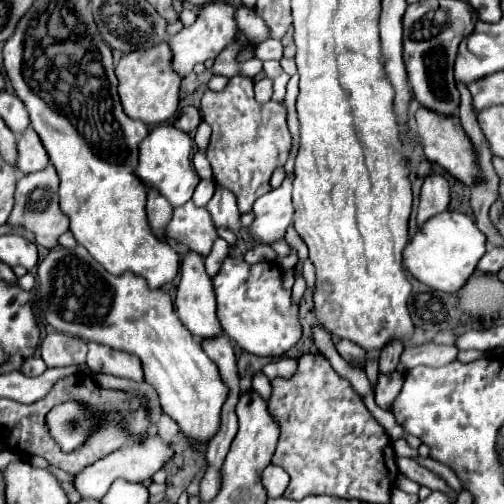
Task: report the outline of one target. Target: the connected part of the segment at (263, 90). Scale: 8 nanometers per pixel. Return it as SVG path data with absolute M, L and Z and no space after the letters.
M262 79L256 83L256 101L258 103L266 103L272 97L272 81L270 79Z

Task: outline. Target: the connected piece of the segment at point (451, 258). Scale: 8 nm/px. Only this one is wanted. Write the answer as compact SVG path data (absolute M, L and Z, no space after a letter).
M444 211L424 223L412 241L404 249L404 267L424 285L444 291L456 293L468 277L474 273L476 263L486 253L486 235L476 227L476 223L458 211Z

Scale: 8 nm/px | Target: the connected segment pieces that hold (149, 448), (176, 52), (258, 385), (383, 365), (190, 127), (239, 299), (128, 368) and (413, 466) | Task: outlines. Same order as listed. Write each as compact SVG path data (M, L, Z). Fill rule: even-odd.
M150 433L148 439L144 439L144 443L132 443L132 445L124 445L116 451L112 451L110 455L106 455L104 459L96 461L94 465L86 467L82 473L76 475L76 489L80 491L82 497L90 497L90 499L102 499L110 485L116 479L126 479L132 483L140 483L144 479L150 479L156 471L160 471L174 455L174 447L166 441L162 441L156 433Z
M212 1L212 3L206 3L200 13L198 13L198 19L194 21L194 25L190 27L184 27L180 33L176 33L174 37L168 39L168 45L172 49L172 67L174 71L180 75L180 77L186 77L188 73L192 73L194 65L198 63L204 63L208 59L216 59L216 55L230 43L234 41L236 33L238 33L238 27L236 27L236 21L234 21L234 11L236 7L230 5L230 3L224 3L224 1Z
M256 373L254 379L252 379L252 389L258 391L258 393L268 401L268 395L270 395L270 391L272 391L270 379L268 379L264 373Z
M394 339L394 341L390 341L388 345L384 345L384 347L382 347L382 353L380 353L380 371L382 371L382 373L394 371L402 351L404 351L402 341L396 341L396 339Z
M192 105L184 107L180 117L174 121L174 127L184 131L184 133L194 133L198 125L200 125L200 111L196 107L192 107Z
M226 257L214 281L216 291L216 315L222 331L234 339L244 351L278 357L292 349L302 337L302 327L298 321L298 305L292 303L290 291L282 289L282 271L276 263L256 263L248 265L244 259Z
M88 343L88 361L86 365L94 373L108 373L114 377L124 377L132 381L144 381L144 371L140 359L130 353L112 351L110 347Z
M396 457L396 465L400 469L400 473L404 473L406 477L410 477L412 481L426 485L428 489L436 489L436 491L446 491L450 495L456 495L440 477L436 477L430 469L422 467L418 461L410 459L410 457Z

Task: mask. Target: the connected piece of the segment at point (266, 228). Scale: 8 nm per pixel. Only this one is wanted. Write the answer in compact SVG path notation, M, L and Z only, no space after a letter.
M288 175L278 189L272 189L254 203L256 219L250 227L250 235L262 243L280 241L292 223L292 179Z

